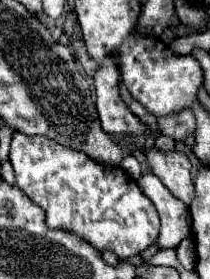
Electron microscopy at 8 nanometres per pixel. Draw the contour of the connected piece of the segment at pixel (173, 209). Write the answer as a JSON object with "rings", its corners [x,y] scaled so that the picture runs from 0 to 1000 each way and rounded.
{"rings":[[[724,620],[676,627],[648,656],[695,692],[695,703],[724,713],[724,728],[752,749],[752,771],[771,785],[752,885],[762,892],[838,885],[867,857],[886,857],[905,842],[895,742],[867,720],[848,720],[838,706],[819,706],[810,685]]]}

